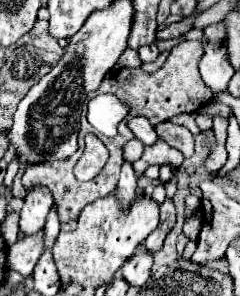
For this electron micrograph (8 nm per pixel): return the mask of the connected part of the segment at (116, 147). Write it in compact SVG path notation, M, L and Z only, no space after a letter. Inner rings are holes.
M124 119L118 135L116 135L114 139L104 139L104 145L106 145L108 151L110 151L110 159L108 159L108 163L104 165L104 171L98 173L98 175L96 175L92 181L88 181L88 183L80 183L80 181L74 177L76 157L68 157L68 159L62 159L62 161L32 163L32 165L26 167L24 177L22 177L22 183L24 183L26 189L28 189L28 187L34 187L34 185L38 185L38 183L40 183L40 185L46 185L46 187L52 191L54 201L56 201L56 205L58 205L60 221L64 223L64 221L68 221L68 219L76 219L76 217L80 215L80 211L82 211L88 203L92 203L92 201L96 201L96 199L100 199L100 197L106 197L106 195L110 195L110 193L116 189L118 177L120 177L120 167L122 167L122 147L124 147L124 143L128 143L132 137L134 137L134 135L132 135L132 131L126 127L126 119Z

